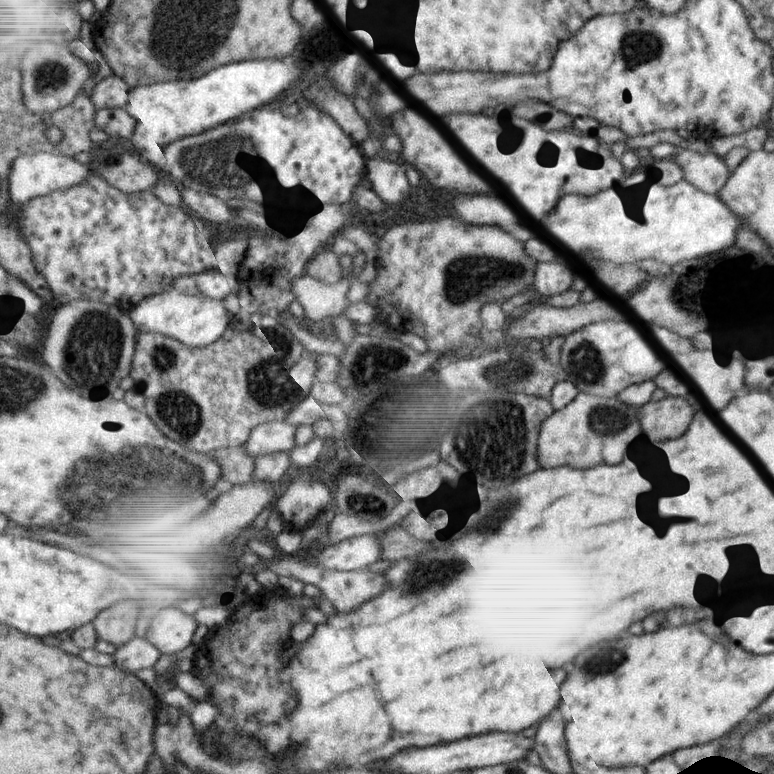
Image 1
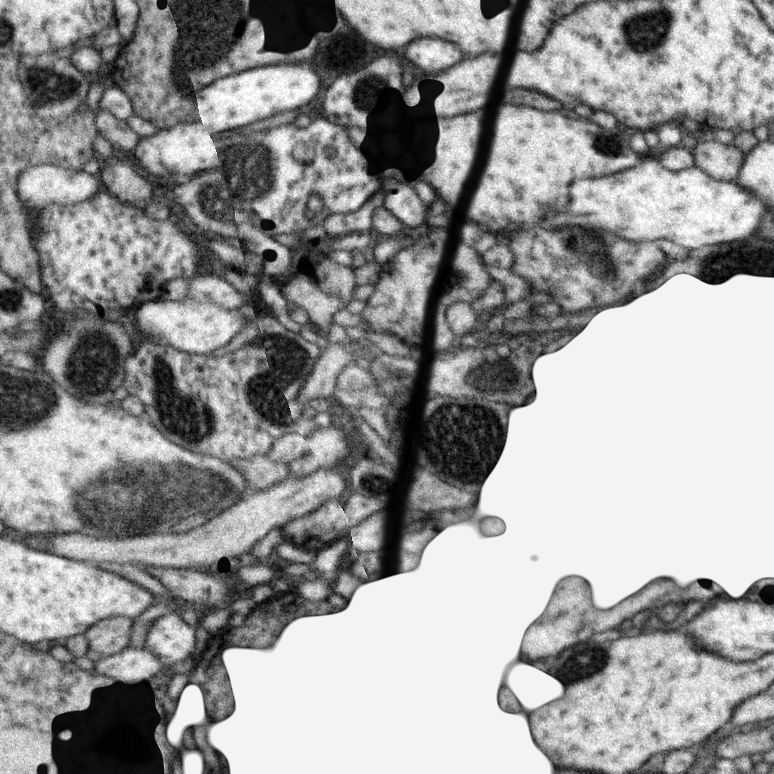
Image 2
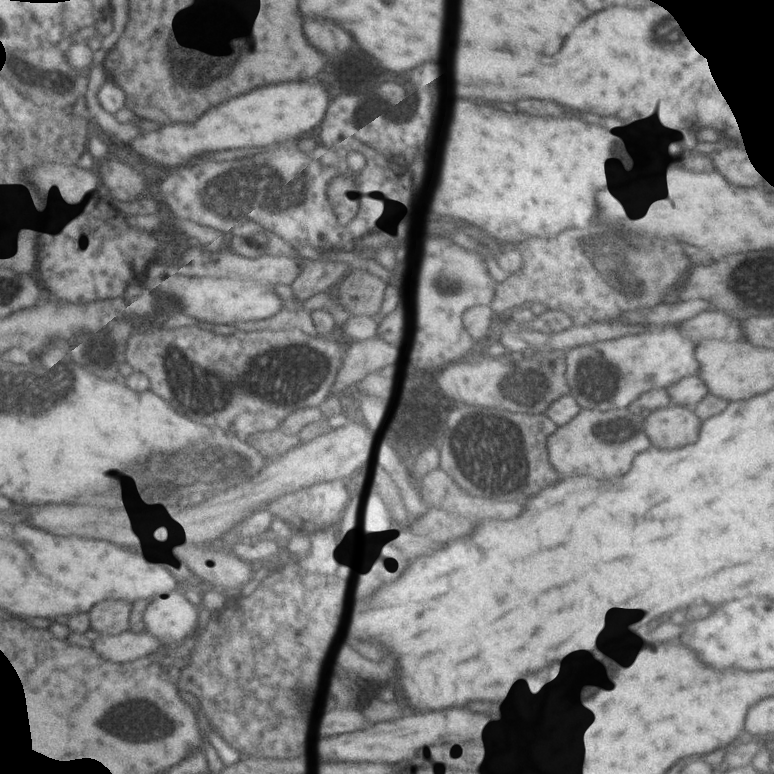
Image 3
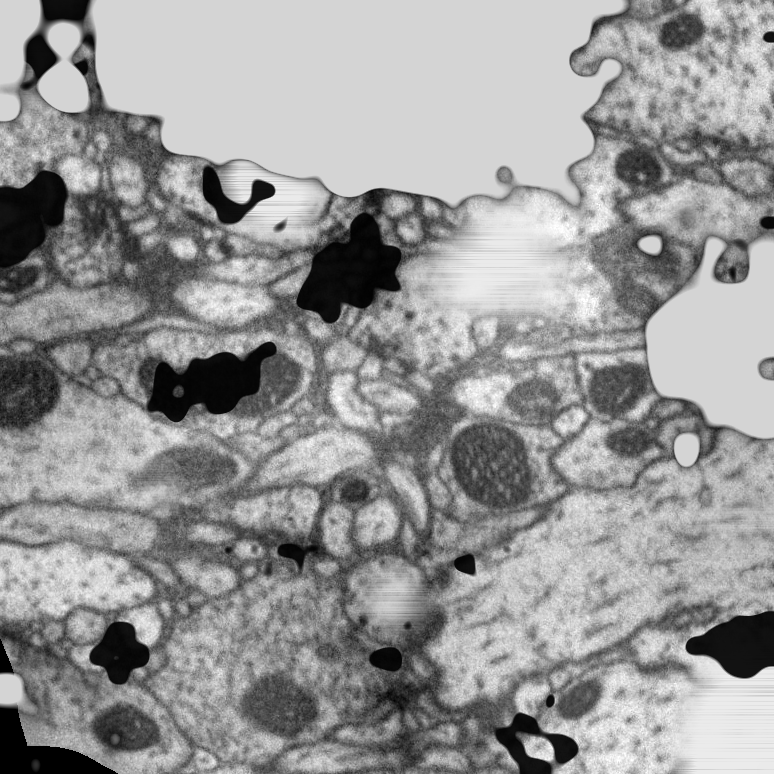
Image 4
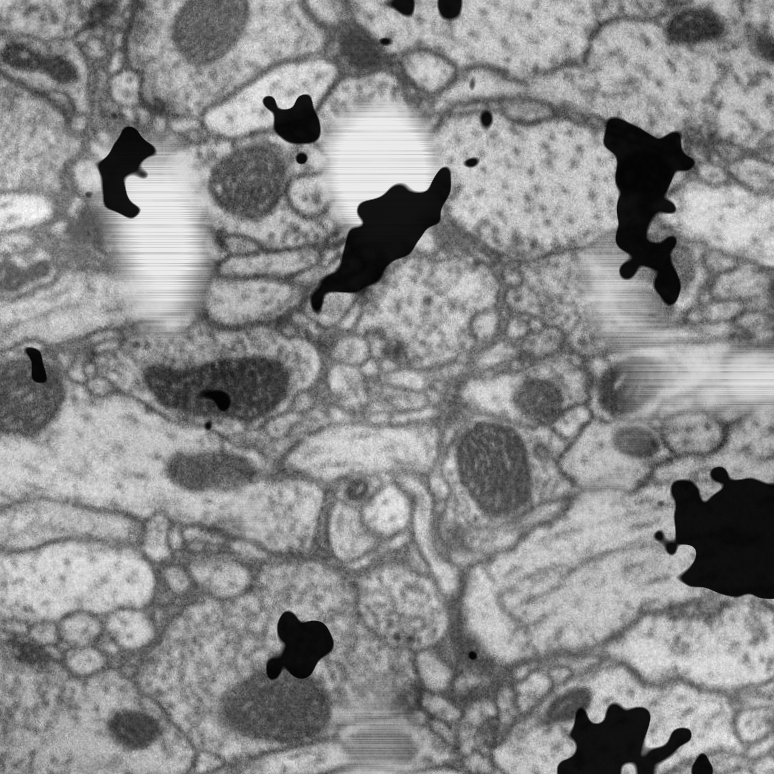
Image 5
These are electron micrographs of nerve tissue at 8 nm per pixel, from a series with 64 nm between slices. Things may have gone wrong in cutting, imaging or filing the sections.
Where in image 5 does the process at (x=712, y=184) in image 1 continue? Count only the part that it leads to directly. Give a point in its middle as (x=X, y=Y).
(x=762, y=177)

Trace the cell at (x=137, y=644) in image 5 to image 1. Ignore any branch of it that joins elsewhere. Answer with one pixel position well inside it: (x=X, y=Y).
(x=173, y=631)

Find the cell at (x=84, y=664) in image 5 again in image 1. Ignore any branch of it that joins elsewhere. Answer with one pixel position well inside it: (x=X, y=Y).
(x=141, y=653)

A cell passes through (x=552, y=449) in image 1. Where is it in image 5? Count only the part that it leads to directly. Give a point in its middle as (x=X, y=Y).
(x=621, y=454)

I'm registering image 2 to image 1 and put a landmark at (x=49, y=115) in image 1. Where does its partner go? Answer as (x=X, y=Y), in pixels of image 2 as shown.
(x=45, y=125)

